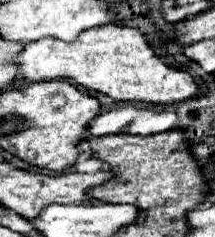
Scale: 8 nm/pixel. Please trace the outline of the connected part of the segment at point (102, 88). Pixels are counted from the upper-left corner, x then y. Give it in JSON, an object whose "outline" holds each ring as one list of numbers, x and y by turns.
{"outline":[[107,24,91,28,79,34,75,42,63,42,57,38,41,38,25,44,25,50,17,58,21,66,21,78,31,82,73,78,87,90,103,92,113,100,123,102,147,102,147,104,179,104,199,94,197,82,189,72,167,66,163,58,155,56,147,36,139,28,127,28,119,24]]}

